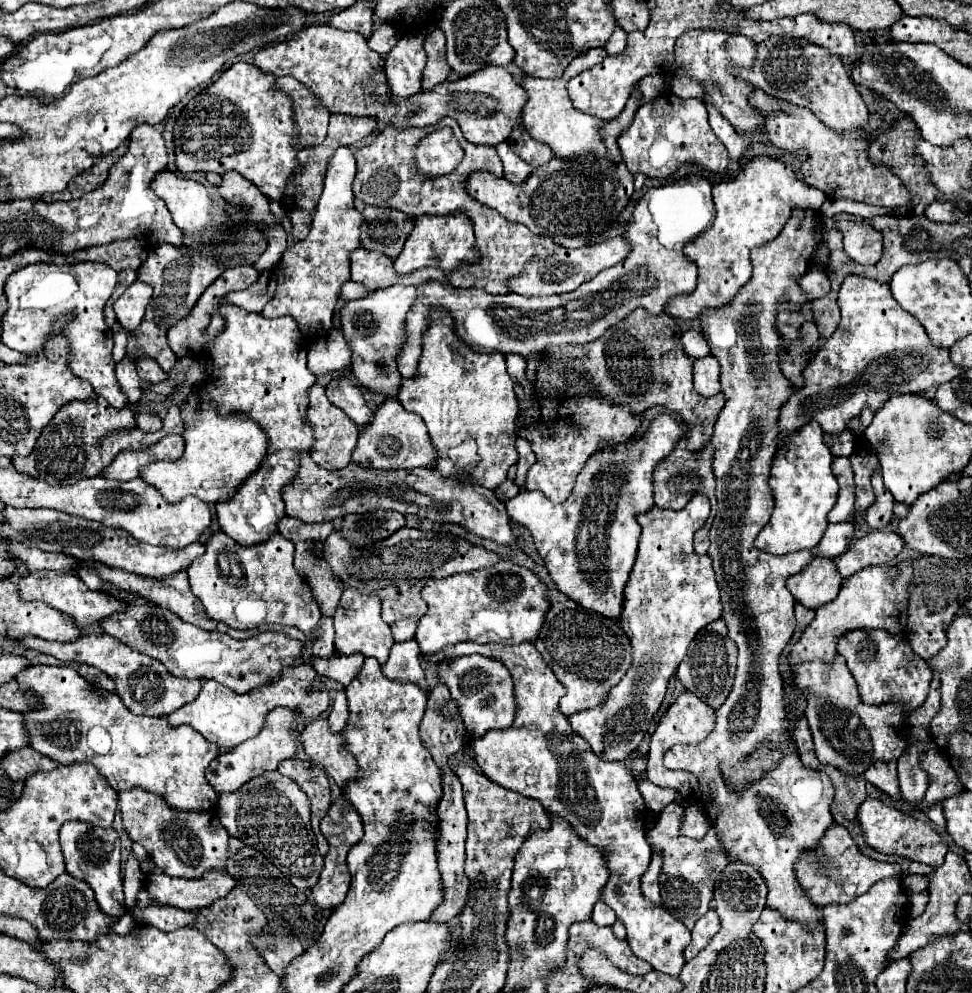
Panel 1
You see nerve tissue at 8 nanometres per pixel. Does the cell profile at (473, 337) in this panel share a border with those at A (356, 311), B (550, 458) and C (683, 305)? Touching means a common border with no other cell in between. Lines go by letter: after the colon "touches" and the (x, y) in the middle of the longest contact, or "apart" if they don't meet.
A: touches (405, 334)
B: touches (534, 352)
C: touches (691, 259)

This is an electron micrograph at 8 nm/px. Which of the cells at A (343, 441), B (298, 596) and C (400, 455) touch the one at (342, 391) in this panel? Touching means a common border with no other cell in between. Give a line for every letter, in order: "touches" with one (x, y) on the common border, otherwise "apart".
A: touches (341, 409)
B: apart
C: touches (368, 422)

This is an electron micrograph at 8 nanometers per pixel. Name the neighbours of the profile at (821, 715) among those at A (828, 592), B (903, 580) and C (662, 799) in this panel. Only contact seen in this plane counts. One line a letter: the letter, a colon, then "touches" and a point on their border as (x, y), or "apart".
A: apart
B: touches (816, 659)
C: apart

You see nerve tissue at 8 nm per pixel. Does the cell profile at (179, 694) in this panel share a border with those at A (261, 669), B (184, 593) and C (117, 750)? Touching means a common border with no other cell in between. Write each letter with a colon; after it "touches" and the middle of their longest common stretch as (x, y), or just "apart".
A: touches (152, 658)
B: apart
C: touches (133, 712)

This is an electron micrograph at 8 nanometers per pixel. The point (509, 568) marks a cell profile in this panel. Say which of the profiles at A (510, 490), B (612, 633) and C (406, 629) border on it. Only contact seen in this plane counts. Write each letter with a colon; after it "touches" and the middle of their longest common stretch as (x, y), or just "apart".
A: apart
B: touches (544, 615)
C: touches (416, 627)

